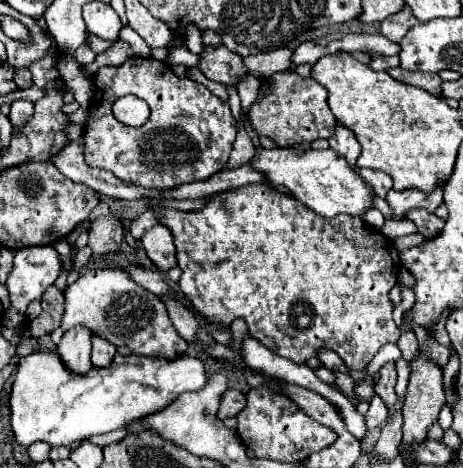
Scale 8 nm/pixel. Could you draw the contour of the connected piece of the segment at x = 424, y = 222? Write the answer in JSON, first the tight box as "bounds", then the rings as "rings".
{"bounds":[407,209,445,237],"rings":[[[411,209],[407,219],[411,219],[417,225],[417,231],[425,237],[435,237],[445,225],[443,219],[439,219],[435,213],[427,213],[425,209]]]}

